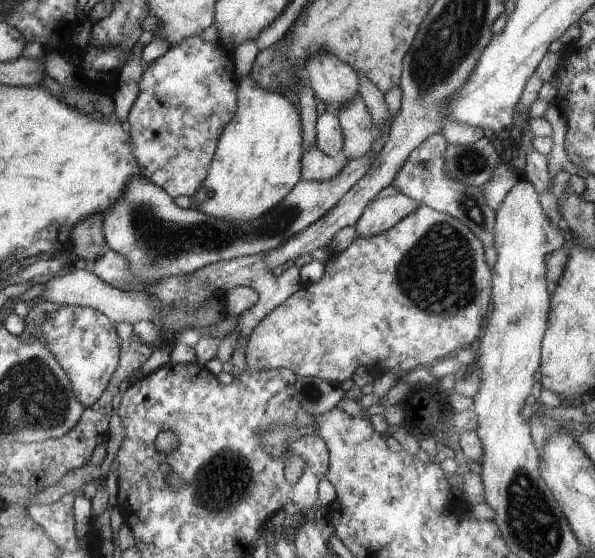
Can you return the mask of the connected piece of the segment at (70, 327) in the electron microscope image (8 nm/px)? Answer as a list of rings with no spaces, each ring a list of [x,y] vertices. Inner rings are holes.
[[[63,305],[59,313],[31,331],[34,339],[43,339],[47,343],[49,351],[65,370],[73,393],[83,407],[91,407],[99,401],[117,369],[122,342],[117,334],[117,324],[93,307]]]

